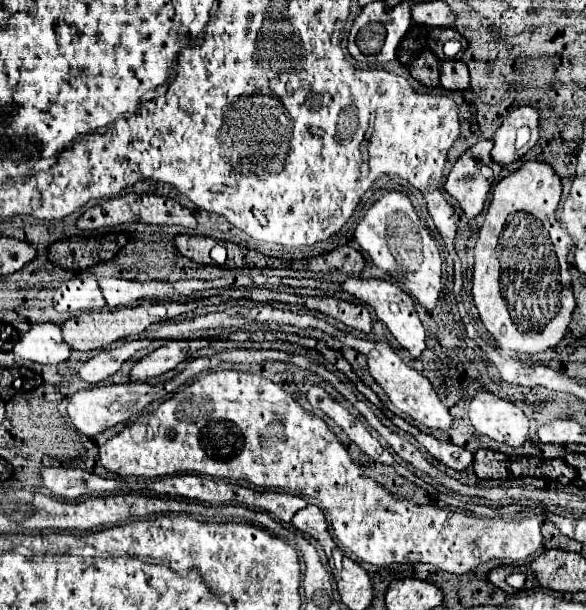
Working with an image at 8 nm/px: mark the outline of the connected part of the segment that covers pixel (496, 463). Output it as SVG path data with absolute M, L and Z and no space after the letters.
M480 449L474 455L472 469L480 479L508 479L512 473L510 467L504 467L506 463L510 463L510 459L504 453Z

